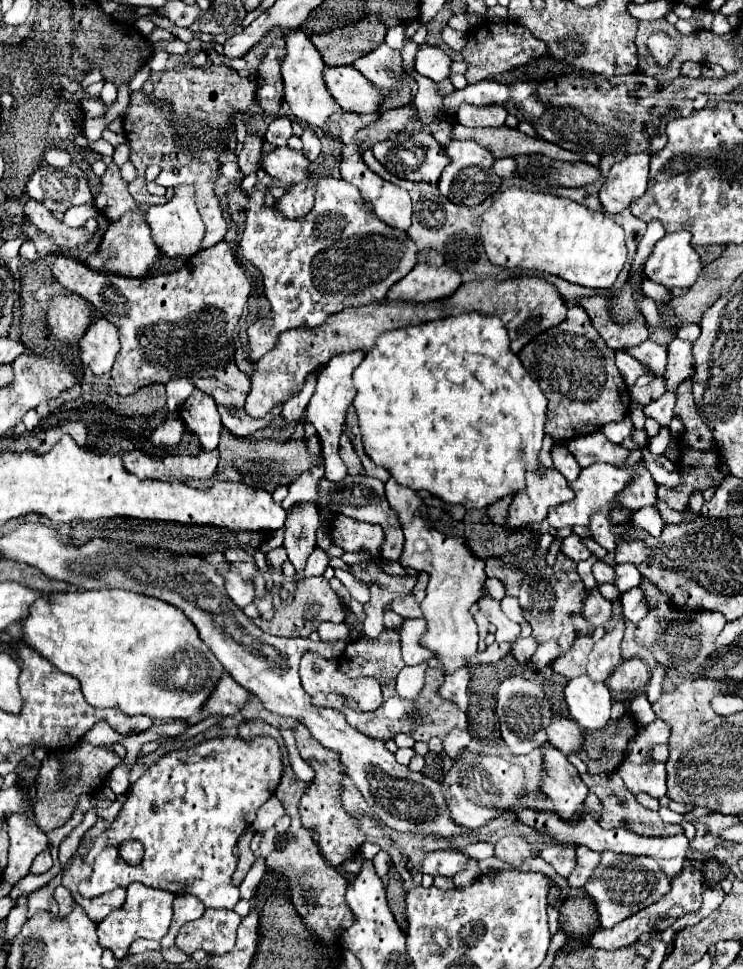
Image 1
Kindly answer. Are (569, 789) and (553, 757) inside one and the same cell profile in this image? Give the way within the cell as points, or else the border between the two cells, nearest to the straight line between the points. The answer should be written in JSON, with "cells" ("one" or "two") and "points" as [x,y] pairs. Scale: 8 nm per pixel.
{"cells":"one","points":[[562,773]]}

